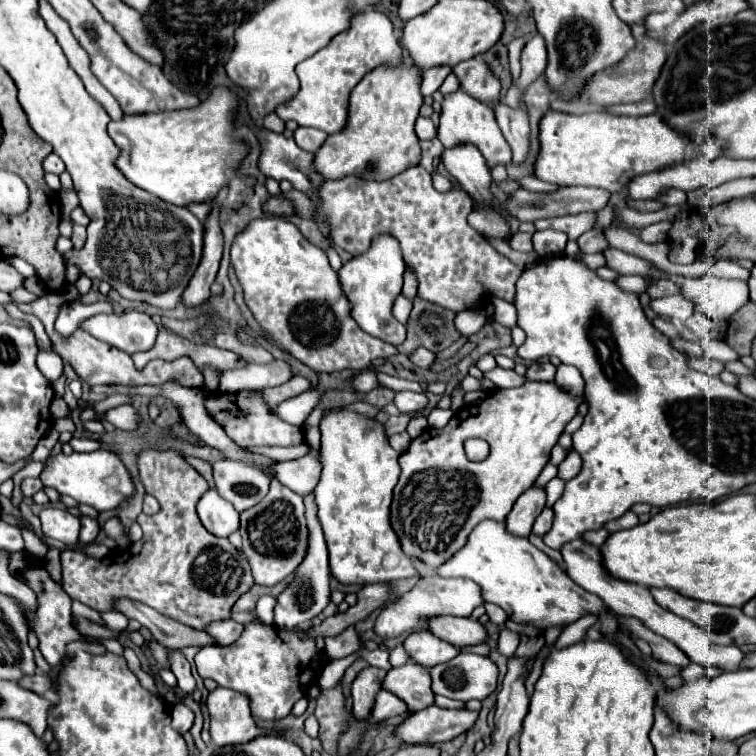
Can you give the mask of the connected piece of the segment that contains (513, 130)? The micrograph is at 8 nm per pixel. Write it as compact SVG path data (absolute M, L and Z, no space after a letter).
M499 102L495 108L497 124L513 150L513 164L523 164L529 154L529 118L523 110L513 110Z

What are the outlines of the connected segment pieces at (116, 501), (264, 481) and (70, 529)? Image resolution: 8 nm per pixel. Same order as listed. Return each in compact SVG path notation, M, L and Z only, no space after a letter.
M99 448L87 454L73 452L71 456L57 454L49 458L47 468L41 474L41 480L45 486L55 488L59 494L67 494L81 504L93 506L99 512L115 510L121 502L135 496L135 484L133 484L131 474L127 472L121 458L113 450L107 450L107 448Z
M217 460L213 464L213 480L219 496L229 500L237 512L255 506L269 492L269 478L243 462Z
M43 508L41 514L41 532L47 538L61 540L65 544L75 544L79 536L79 518L71 516L61 508Z

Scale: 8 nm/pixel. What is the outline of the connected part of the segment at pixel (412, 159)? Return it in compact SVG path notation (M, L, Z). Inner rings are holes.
M407 56L399 66L383 64L371 70L351 92L349 120L345 130L327 136L315 154L315 172L325 180L359 176L365 180L387 180L403 170L417 166L421 146L415 134L415 120L423 106L419 82L423 68L415 66Z

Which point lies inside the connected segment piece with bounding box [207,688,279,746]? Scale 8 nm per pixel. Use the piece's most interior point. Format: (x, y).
(231, 722)

